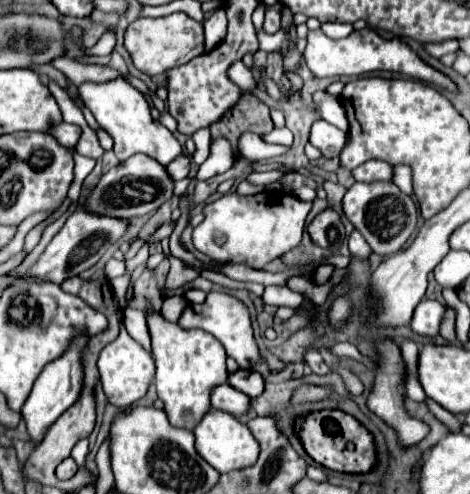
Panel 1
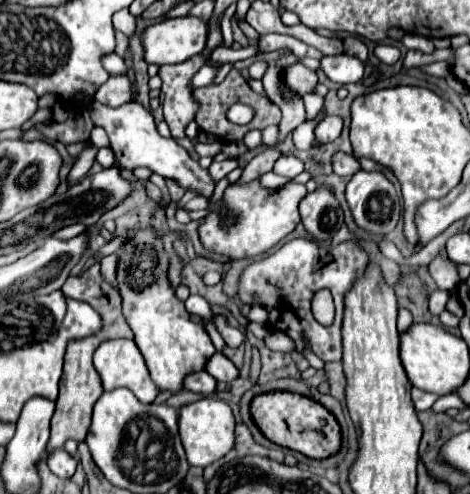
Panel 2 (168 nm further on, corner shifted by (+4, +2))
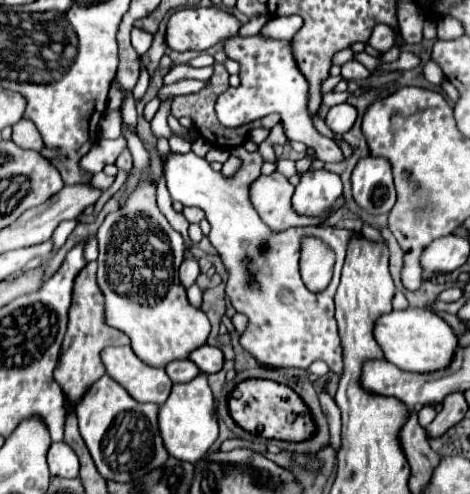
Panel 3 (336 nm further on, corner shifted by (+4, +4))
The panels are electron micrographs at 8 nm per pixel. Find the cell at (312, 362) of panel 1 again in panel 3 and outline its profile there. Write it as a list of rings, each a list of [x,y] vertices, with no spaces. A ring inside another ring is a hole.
[[[323,386],[323,392],[319,394],[319,400],[321,400],[321,408],[329,420],[329,428],[331,428],[331,446],[335,450],[339,450],[341,446],[341,414],[339,414],[339,408],[335,404],[335,400],[327,394],[327,386]]]

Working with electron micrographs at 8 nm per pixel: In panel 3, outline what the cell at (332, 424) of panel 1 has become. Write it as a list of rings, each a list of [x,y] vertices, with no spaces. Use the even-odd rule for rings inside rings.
[[[245,380],[235,386],[229,394],[229,410],[233,420],[247,432],[269,438],[269,440],[287,440],[287,442],[303,442],[315,436],[317,424],[313,420],[311,410],[301,400],[301,396],[289,386],[271,382],[271,380]]]

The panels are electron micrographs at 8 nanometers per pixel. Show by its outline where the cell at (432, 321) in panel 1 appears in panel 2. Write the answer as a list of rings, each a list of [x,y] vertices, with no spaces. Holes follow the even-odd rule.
[[[433,292],[428,299],[428,306],[429,310],[431,310],[431,314],[441,314],[441,312],[445,310],[445,306],[449,297],[450,296],[447,292]]]

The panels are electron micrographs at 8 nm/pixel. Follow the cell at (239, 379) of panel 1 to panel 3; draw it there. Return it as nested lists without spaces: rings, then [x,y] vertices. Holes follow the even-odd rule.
[[[205,344],[203,348],[197,348],[197,352],[191,352],[189,356],[205,374],[215,374],[223,368],[223,352],[215,346]]]

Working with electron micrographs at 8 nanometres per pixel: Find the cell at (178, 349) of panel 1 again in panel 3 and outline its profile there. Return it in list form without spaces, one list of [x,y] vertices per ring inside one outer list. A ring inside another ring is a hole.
[[[141,182],[121,210],[105,218],[97,240],[97,276],[107,300],[107,322],[131,338],[131,348],[145,364],[165,368],[171,360],[187,360],[193,350],[207,344],[209,320],[189,304],[185,288],[179,284],[177,270],[185,252],[183,236],[157,208],[151,182]]]

